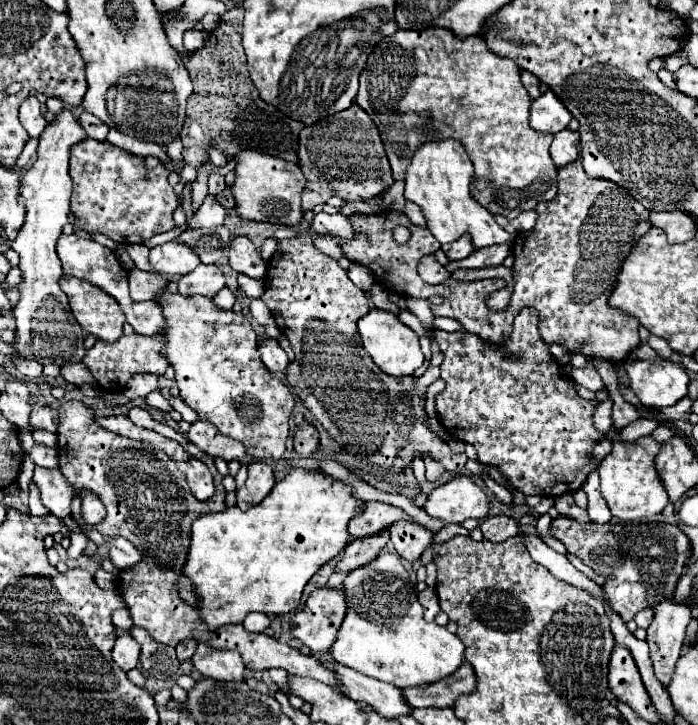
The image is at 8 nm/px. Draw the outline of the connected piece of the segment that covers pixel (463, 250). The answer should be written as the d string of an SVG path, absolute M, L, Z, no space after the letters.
M463 234L459 240L455 240L451 244L443 244L441 248L449 256L449 260L463 260L469 254L475 252L475 246L473 246L473 242L471 242L471 238L467 234Z

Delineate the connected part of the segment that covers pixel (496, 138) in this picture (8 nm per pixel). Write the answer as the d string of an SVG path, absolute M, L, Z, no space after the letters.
M425 28L421 32L417 30L397 30L395 36L391 38L385 38L377 44L377 48L373 48L373 54L369 56L367 60L367 66L365 66L365 72L361 74L359 78L361 86L359 86L359 94L355 98L355 102L365 110L369 112L369 116L373 118L373 122L377 124L379 132L381 132L381 138L383 138L383 144L385 144L385 150L387 150L387 158L391 162L391 170L393 170L393 176L395 180L403 180L405 176L405 168L409 166L409 160L419 144L419 136L421 136L421 126L427 124L427 120L431 118L431 122L435 124L435 128L439 130L439 138L455 138L455 140L461 140L467 148L467 154L475 166L475 182L473 182L473 196L479 204L483 204L491 214L501 214L505 218L515 218L519 216L523 210L533 210L541 200L553 200L557 196L557 166L553 164L551 156L549 156L549 144L553 140L553 134L543 134L543 132L535 132L531 126L529 126L529 106L531 106L531 96L529 92L525 90L525 86L521 84L521 70L519 66L511 60L511 58L501 58L501 56L495 56L485 40L481 40L481 36L469 36L469 38L457 38L453 32L449 32L447 28Z

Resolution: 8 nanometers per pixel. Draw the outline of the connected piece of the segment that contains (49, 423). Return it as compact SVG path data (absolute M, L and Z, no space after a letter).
M39 406L31 412L31 420L33 420L33 428L45 428L55 432L59 424L59 412L53 406Z

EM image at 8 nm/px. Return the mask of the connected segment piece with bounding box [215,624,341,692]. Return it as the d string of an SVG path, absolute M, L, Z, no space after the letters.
M233 624L233 626L225 626L221 630L215 632L217 636L217 648L219 650L233 650L233 652L239 652L245 666L249 670L271 670L271 668L283 668L287 670L291 676L307 676L307 678L313 678L313 680L319 680L319 682L325 682L327 686L331 686L333 690L341 692L341 682L337 678L337 674L329 668L325 668L317 658L313 656L303 656L297 648L291 648L287 644L281 644L279 640L267 636L267 634L251 634L247 632L241 624Z

